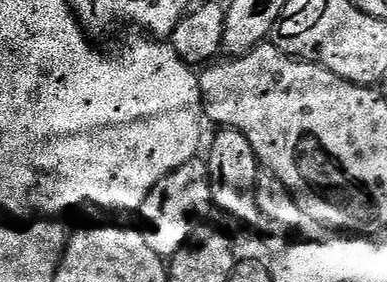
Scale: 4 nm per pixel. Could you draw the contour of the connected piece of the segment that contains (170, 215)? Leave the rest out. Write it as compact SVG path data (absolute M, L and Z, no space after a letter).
M195 159L176 167L160 179L156 187L152 187L140 210L140 228L144 239L148 239L148 247L152 247L156 255L163 259L172 259L181 249L186 248L190 238L205 222L202 220L212 213L213 209L212 187L205 160Z

